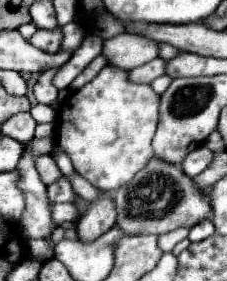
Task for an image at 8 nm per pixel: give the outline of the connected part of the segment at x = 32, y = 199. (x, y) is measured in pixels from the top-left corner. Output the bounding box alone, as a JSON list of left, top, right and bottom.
[18,139,56,239]

